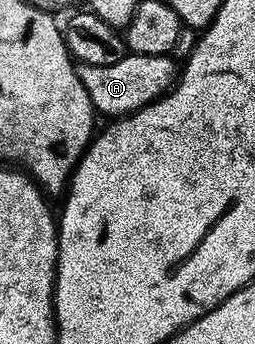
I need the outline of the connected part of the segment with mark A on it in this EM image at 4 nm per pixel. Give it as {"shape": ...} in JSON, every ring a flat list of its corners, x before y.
{"shape":[[128,53,116,65,81,65,78,67,78,76,92,101,95,112,99,116,110,115,106,117,121,117,131,115,134,111,139,111,144,105,148,105,153,99,159,99,174,86,179,74,180,67,176,62,173,63,170,55,135,55]]}

